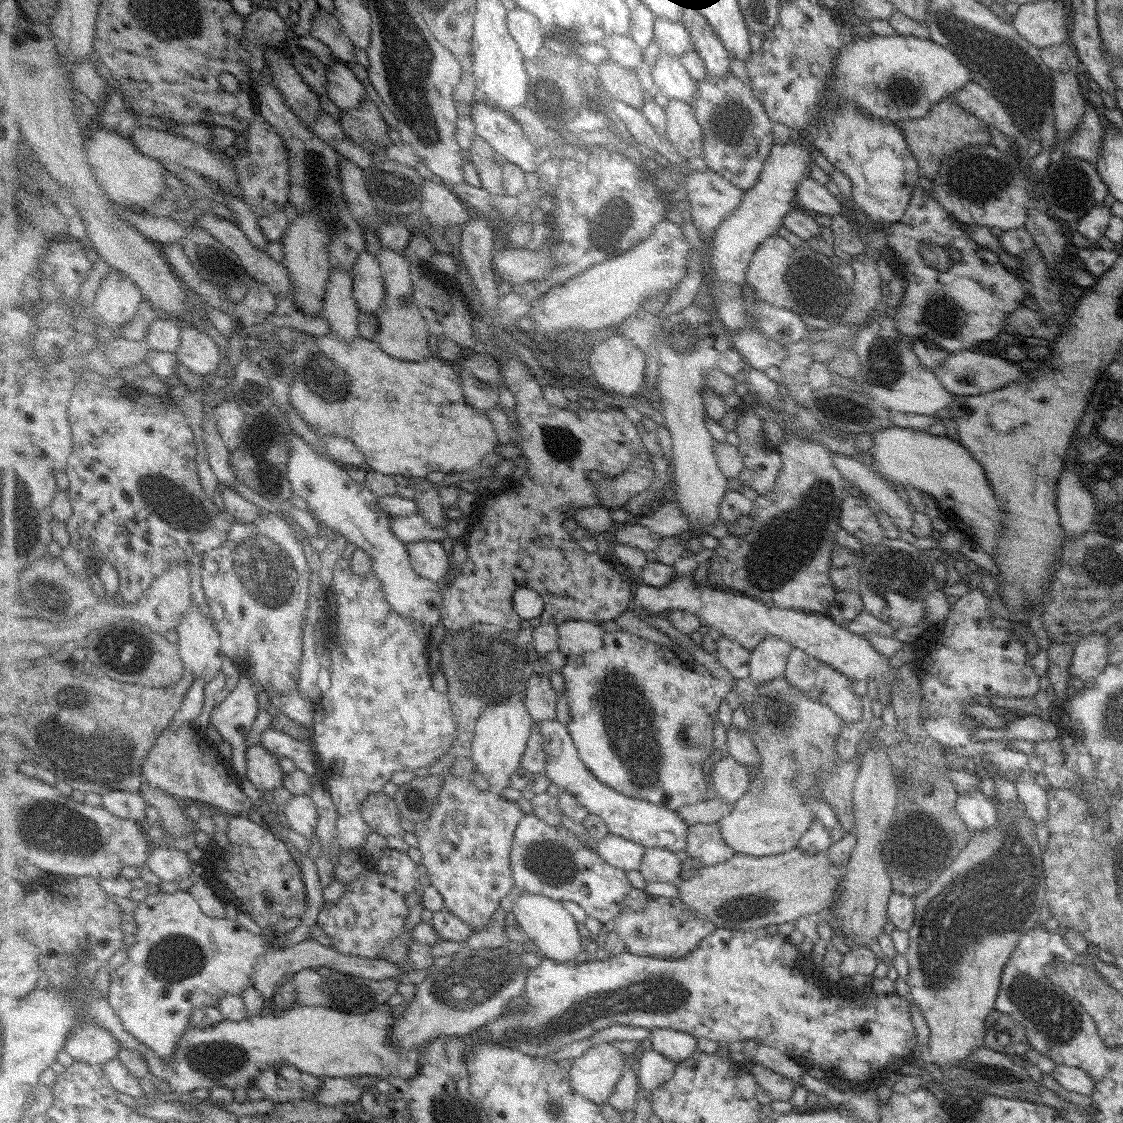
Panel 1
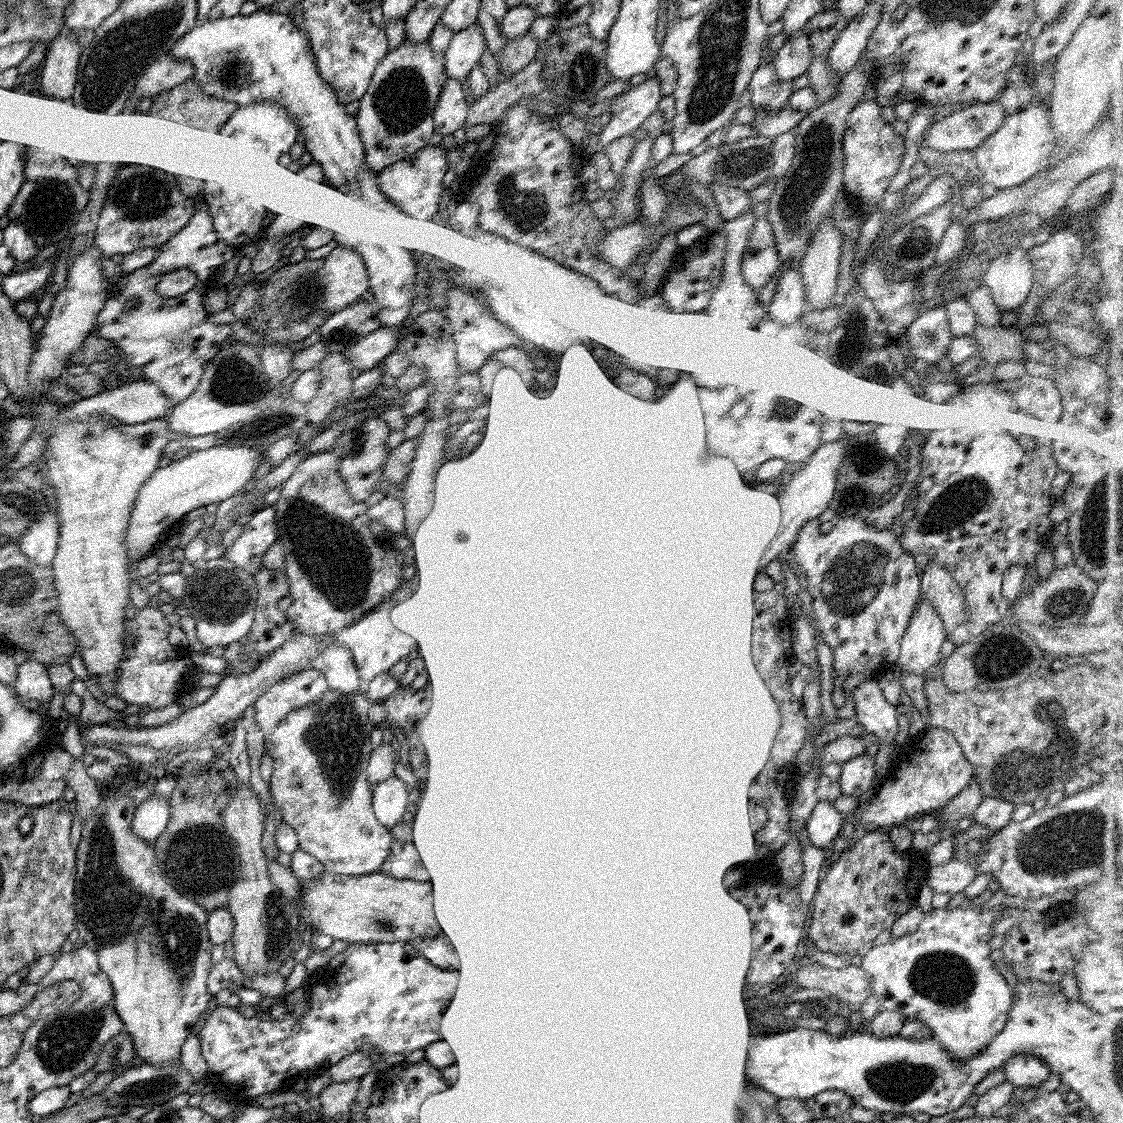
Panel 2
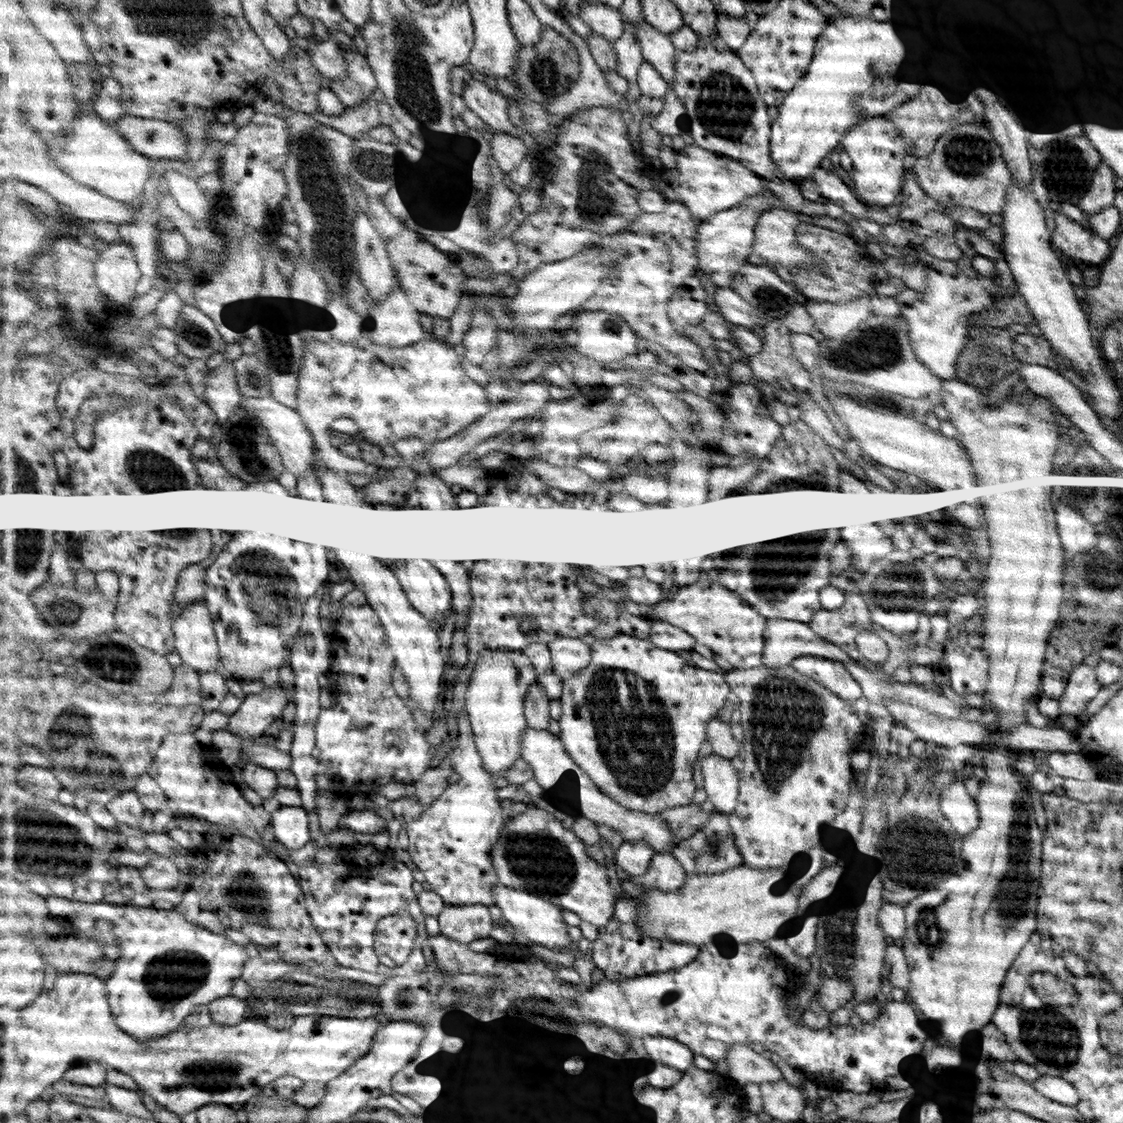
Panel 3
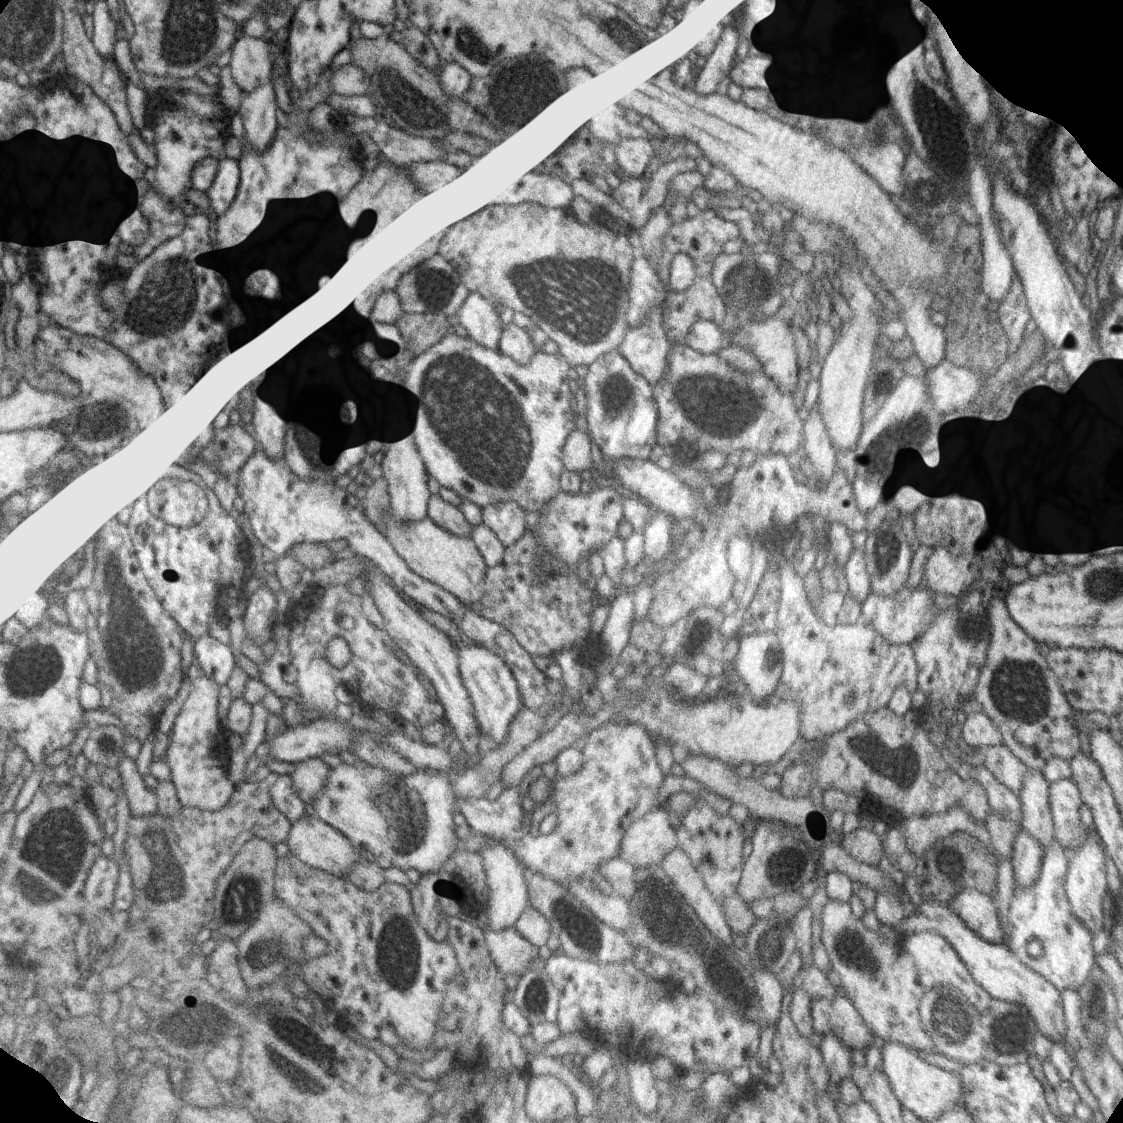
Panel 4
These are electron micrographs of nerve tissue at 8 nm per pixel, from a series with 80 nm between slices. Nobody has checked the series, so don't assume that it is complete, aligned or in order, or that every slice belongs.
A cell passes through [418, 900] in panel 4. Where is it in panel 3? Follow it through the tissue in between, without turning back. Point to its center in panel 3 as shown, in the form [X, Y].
[206, 461]

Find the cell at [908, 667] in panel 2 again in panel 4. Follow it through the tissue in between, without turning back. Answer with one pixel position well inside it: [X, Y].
[319, 846]

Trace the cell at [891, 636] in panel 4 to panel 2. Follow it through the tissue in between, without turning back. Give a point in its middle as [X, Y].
[262, 57]

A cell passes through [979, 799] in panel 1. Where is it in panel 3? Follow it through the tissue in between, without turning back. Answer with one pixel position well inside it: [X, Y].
[956, 807]

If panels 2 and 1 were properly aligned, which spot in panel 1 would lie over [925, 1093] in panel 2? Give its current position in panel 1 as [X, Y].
[191, 1073]

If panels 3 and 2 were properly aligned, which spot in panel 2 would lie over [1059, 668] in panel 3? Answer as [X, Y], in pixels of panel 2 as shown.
[59, 673]

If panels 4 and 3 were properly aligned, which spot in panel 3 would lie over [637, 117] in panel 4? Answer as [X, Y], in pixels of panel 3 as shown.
[971, 780]

